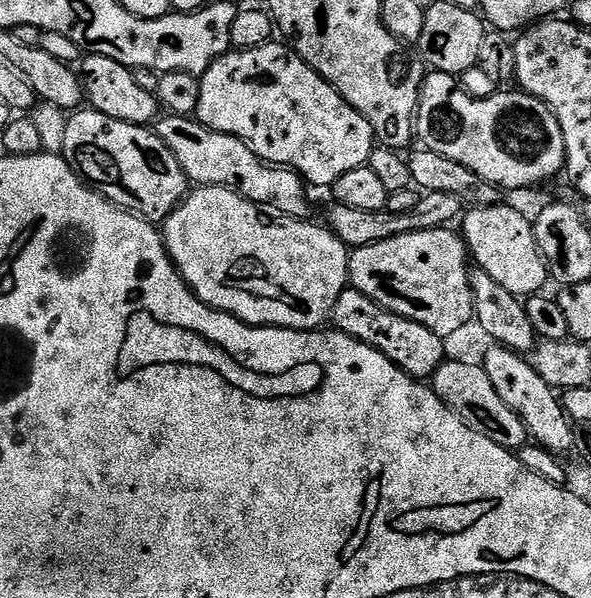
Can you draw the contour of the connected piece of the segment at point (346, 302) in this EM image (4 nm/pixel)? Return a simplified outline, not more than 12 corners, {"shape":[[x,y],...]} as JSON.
{"shape":[[352,287],[334,330],[374,345],[416,381],[447,360],[439,334]]}

